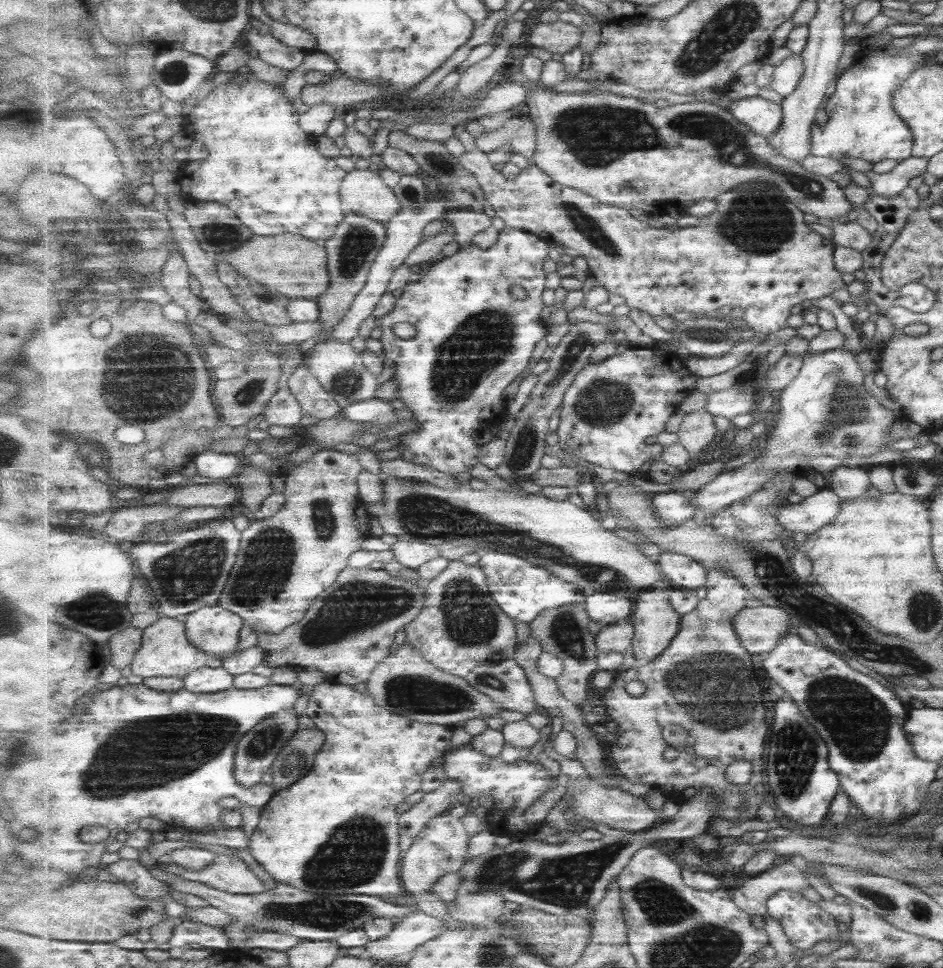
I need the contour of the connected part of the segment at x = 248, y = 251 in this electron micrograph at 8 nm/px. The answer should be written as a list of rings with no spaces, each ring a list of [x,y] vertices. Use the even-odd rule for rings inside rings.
[[[297,234],[283,236],[253,236],[251,242],[227,254],[215,255],[217,261],[227,260],[239,274],[251,280],[261,282],[267,289],[277,290],[278,293],[290,299],[316,299],[330,287],[330,272],[327,268],[326,246],[319,242],[307,240]]]

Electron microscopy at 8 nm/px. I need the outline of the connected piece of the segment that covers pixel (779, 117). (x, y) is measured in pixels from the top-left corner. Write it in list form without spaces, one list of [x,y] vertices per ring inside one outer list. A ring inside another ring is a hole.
[[[755,96],[734,101],[728,111],[759,136],[770,138],[783,123],[783,110],[780,104]]]

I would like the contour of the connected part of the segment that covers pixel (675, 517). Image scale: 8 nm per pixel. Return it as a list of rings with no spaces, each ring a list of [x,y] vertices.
[[[669,491],[653,496],[655,513],[667,527],[677,527],[695,516],[695,506],[683,493]]]

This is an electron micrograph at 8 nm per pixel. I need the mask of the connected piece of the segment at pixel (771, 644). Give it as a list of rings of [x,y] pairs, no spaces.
[[[767,605],[745,607],[733,621],[742,645],[758,657],[773,651],[793,630],[786,609]]]

